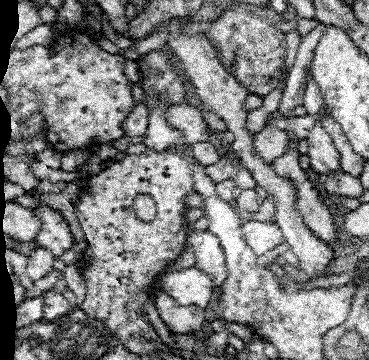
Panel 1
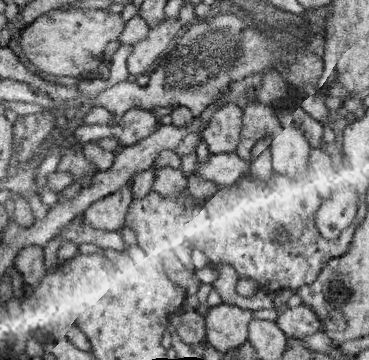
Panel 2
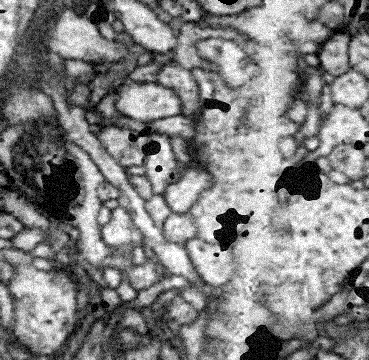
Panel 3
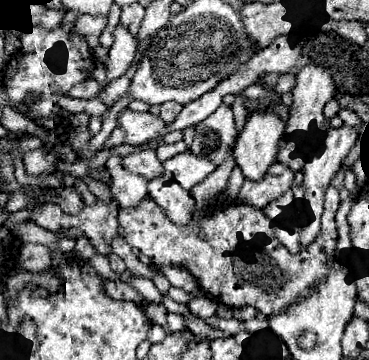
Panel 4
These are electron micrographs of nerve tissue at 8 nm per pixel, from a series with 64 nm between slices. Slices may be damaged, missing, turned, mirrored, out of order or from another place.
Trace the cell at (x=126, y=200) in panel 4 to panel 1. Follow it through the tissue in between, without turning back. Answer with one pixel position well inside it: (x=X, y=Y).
(x=205, y=155)

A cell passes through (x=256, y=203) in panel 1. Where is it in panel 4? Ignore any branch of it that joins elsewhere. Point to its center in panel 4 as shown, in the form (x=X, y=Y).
(x=170, y=111)

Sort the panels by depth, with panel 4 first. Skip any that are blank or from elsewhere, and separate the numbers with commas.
4, 3, 2, 1

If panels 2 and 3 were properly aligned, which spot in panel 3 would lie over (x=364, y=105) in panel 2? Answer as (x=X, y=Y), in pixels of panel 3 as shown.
(x=110, y=26)

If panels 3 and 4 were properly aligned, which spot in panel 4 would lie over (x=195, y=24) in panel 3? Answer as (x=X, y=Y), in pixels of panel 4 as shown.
(x=335, y=198)

